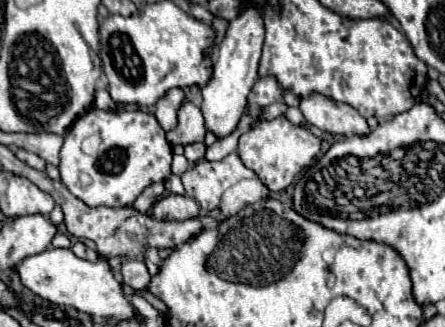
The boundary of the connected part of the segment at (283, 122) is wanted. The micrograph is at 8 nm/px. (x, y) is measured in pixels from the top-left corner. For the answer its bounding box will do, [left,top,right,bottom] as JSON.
[237,116,321,192]

